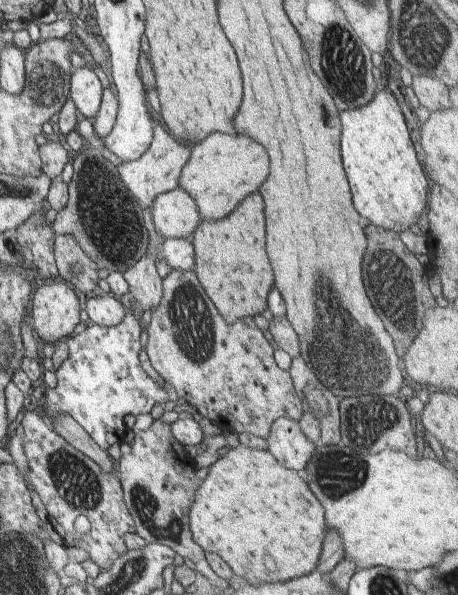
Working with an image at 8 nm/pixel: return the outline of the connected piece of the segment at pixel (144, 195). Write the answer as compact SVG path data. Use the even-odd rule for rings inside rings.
M156 121L155 129L153 130L153 140L149 145L148 151L145 151L145 154L141 155L141 158L136 161L123 162L122 165L116 167L117 173L124 187L132 194L135 202L145 211L145 208L152 207L153 201L161 193L175 190L178 187L181 171L184 164L189 160L191 151L191 145L175 140Z

